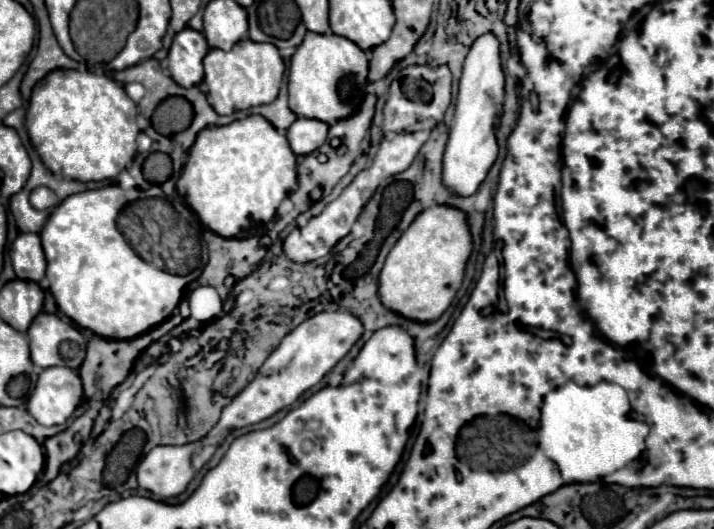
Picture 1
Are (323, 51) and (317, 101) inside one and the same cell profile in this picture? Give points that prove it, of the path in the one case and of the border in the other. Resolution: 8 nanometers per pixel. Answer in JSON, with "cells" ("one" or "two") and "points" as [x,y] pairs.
{"cells":"one","points":[[325,74]]}

